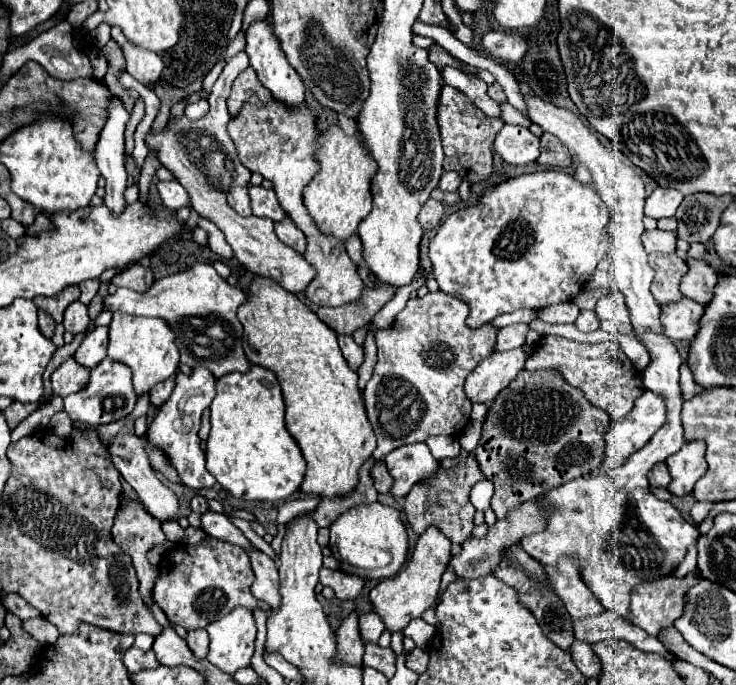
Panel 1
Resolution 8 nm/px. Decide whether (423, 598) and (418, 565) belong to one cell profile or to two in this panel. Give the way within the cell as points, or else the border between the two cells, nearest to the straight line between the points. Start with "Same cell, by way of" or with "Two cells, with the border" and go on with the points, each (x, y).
Same cell, by way of (416, 582)

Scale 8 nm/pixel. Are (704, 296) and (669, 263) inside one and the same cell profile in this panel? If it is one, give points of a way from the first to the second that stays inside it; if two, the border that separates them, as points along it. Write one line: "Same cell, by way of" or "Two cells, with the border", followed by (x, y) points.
Two cells, with the border (684, 297), (682, 291), (680, 291), (680, 281), (688, 270), (686, 258)

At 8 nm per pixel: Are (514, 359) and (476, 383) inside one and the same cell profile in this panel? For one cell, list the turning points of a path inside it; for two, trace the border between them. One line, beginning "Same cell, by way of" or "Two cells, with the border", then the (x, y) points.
Same cell, by way of (504, 373), (483, 375)

